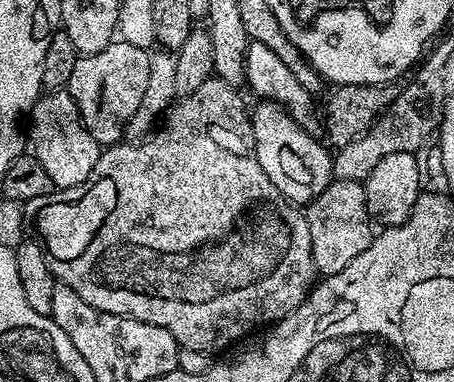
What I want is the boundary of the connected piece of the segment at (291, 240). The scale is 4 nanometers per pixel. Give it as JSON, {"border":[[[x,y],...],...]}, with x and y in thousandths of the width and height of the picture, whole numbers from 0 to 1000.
{"border":[[[458,202],[454,217],[436,228],[436,238],[419,238],[414,254],[396,254],[361,296],[357,317],[363,327],[355,325],[341,343],[326,348],[322,364],[302,366],[297,374],[264,374],[244,398],[222,398],[216,427],[192,474],[163,490],[126,492],[99,516],[66,521],[48,537],[55,613],[79,631],[84,647],[93,647],[101,668],[101,699],[110,699],[115,723],[134,749],[165,762],[181,783],[189,783],[198,804],[216,814],[346,851],[374,866],[374,877],[383,877],[388,901],[399,914],[445,919],[460,929],[474,927],[474,914],[493,914],[511,901],[518,906],[531,887],[584,856],[597,856],[630,825],[639,825],[678,780],[700,725],[683,657],[678,571],[663,560],[659,568],[652,560],[659,555],[617,508],[604,479],[586,469],[586,448],[577,448],[559,398],[548,288],[537,288],[537,264],[520,243],[526,241],[482,202]]]}

